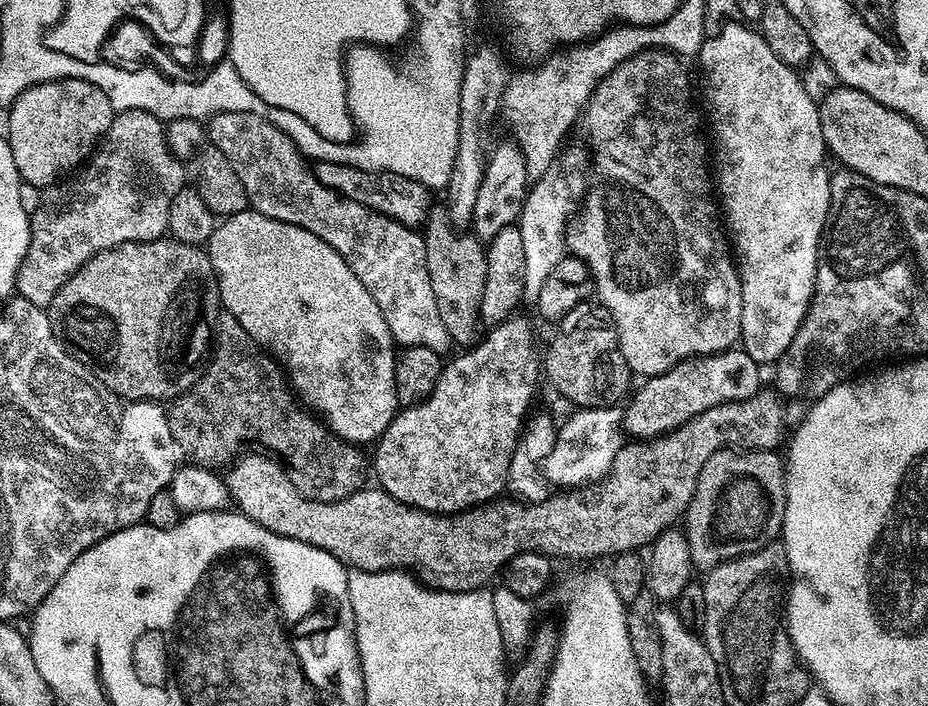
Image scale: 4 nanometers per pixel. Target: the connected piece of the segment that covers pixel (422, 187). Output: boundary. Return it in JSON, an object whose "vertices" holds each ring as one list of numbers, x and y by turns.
{"vertices":[[329,160,315,161,314,171,318,180,338,195,350,198,350,202,358,202,378,214,389,216,391,220,396,220,407,228,419,229,433,211,431,210,433,193,425,184,414,178,406,178,393,172,371,172,368,168]]}

